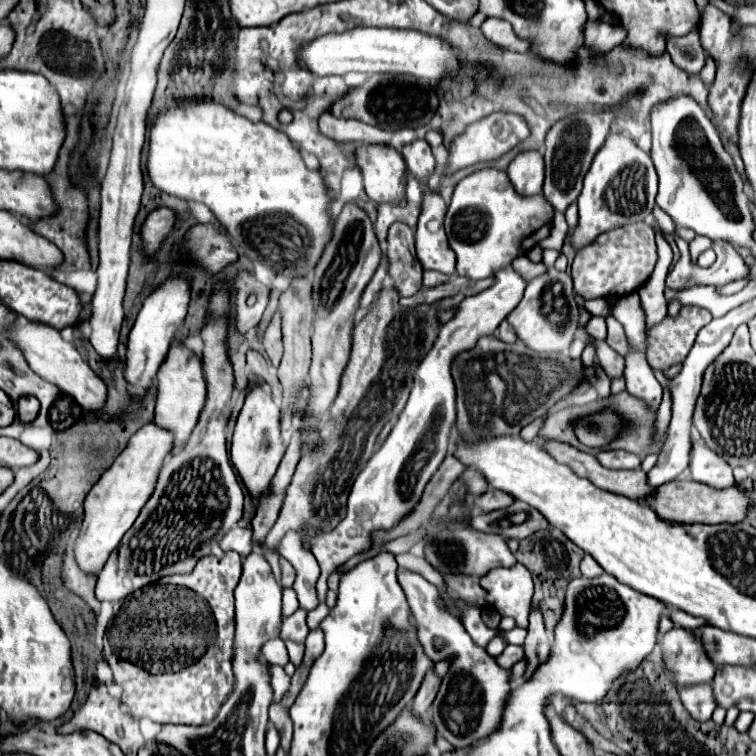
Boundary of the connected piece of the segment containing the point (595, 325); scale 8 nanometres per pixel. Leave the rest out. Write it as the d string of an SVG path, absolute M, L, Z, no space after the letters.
M594 316L594 318L588 322L586 330L588 330L590 336L594 336L594 338L598 338L598 340L606 340L606 322L604 322L602 316Z

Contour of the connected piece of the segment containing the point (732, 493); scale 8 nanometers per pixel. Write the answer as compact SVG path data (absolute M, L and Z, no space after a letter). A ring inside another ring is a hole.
M672 480L668 484L662 484L652 494L652 500L644 500L662 520L668 522L680 522L680 524L722 524L722 522L738 522L744 520L748 506L752 504L750 496L742 492L740 488L728 488L728 490L716 490L708 484L700 482L686 482L686 480Z

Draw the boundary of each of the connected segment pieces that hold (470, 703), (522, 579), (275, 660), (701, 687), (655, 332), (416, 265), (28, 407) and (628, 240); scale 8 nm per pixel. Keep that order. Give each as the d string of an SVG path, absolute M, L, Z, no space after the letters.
M398 568L398 582L404 588L404 594L408 598L414 622L418 626L420 644L426 656L434 662L454 656L452 668L444 676L440 692L430 706L430 712L438 734L446 738L452 746L466 748L468 744L474 744L476 740L482 740L484 736L490 736L492 732L496 732L496 724L500 722L500 716L504 712L508 692L512 692L510 670L498 668L496 660L488 656L484 648L472 642L462 622L440 608L438 588L432 586L426 578L410 570Z
M522 564L512 568L494 568L480 578L482 588L492 596L492 606L500 616L512 616L516 626L528 628L528 612L532 600L532 576Z
M278 638L278 640L270 640L270 642L266 642L266 646L262 648L262 654L264 654L264 658L268 658L270 664L278 664L278 666L280 666L280 664L286 664L286 662L288 662L288 656L282 654L282 658L280 658L280 648L286 648L280 638Z
M694 684L692 688L680 688L678 692L680 692L684 708L690 712L692 718L710 720L716 708L710 684Z
M682 306L678 316L666 316L660 324L648 328L648 364L654 370L666 370L684 362L696 334L710 323L712 315L698 306Z
M402 222L388 228L386 238L388 276L400 296L414 296L422 288L422 264L414 250L414 232Z
M22 396L18 400L18 418L22 422L32 422L40 412L40 402L34 396Z
M646 222L628 224L610 232L600 234L592 244L580 250L572 262L574 290L582 298L602 298L602 296L626 296L638 290L652 274L658 260L654 232Z

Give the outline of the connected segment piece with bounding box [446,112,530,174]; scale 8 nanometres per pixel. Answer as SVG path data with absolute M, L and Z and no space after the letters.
M496 112L496 114L490 114L488 118L468 126L468 130L458 136L454 140L454 144L450 146L450 156L448 156L448 164L446 164L446 172L456 172L460 168L466 168L466 166L472 166L476 162L484 162L484 160L496 160L500 158L502 154L506 154L508 150L512 150L520 140L528 138L528 124L522 116L516 116L516 114L504 114L504 112Z

